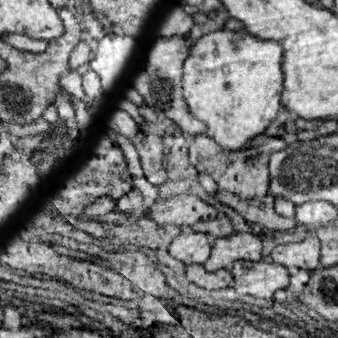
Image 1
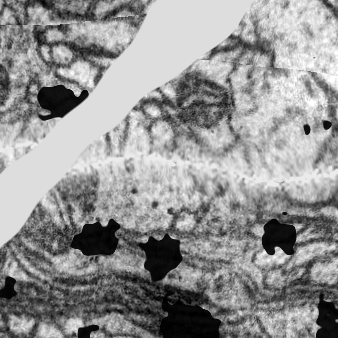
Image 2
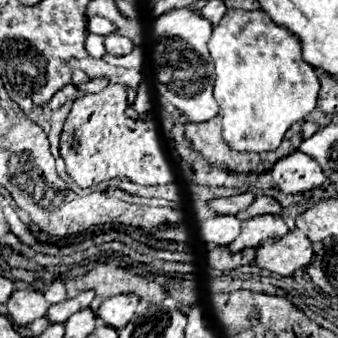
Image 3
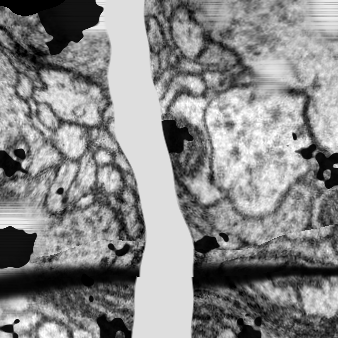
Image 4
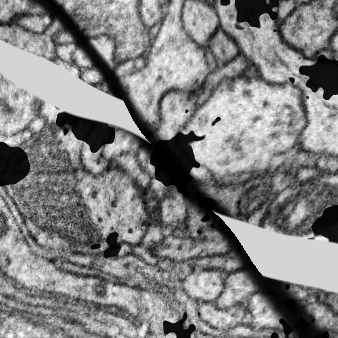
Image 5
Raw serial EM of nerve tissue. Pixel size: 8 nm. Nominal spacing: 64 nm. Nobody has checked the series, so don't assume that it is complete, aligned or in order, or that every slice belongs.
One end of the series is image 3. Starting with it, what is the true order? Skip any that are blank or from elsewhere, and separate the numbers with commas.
3, 2, 4, 1, 5

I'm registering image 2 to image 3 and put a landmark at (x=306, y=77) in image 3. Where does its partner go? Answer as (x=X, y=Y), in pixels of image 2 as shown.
(x=319, y=92)

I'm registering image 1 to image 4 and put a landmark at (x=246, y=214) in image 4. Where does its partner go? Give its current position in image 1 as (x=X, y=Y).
(x=216, y=151)

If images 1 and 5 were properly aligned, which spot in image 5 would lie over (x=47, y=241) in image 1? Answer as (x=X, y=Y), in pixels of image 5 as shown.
(x=54, y=251)

